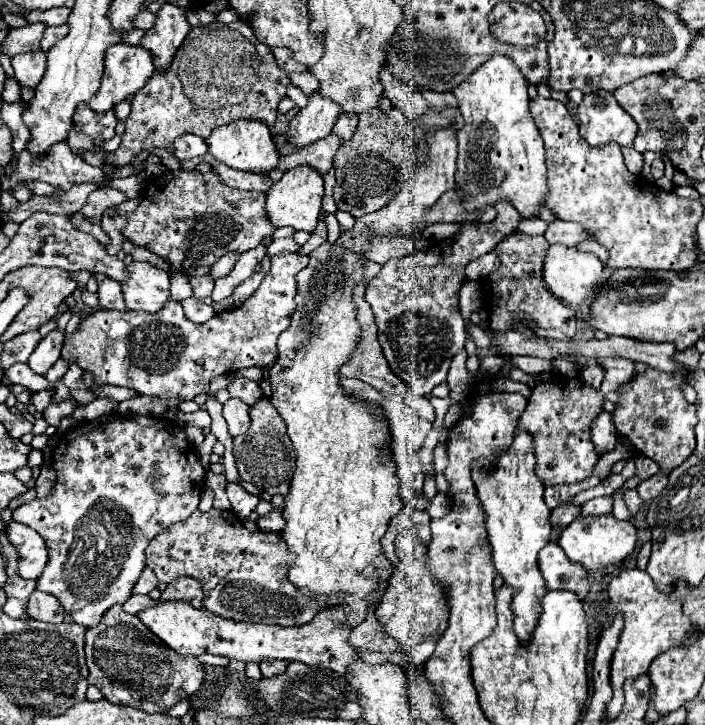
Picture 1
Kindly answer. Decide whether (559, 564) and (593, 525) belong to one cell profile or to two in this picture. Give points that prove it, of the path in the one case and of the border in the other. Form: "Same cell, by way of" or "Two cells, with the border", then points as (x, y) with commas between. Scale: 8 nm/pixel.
Two cells, with the border (557, 542), (570, 560), (573, 560), (575, 563), (582, 563), (584, 568), (586, 568), (590, 583), (590, 593), (586, 596), (586, 600)

